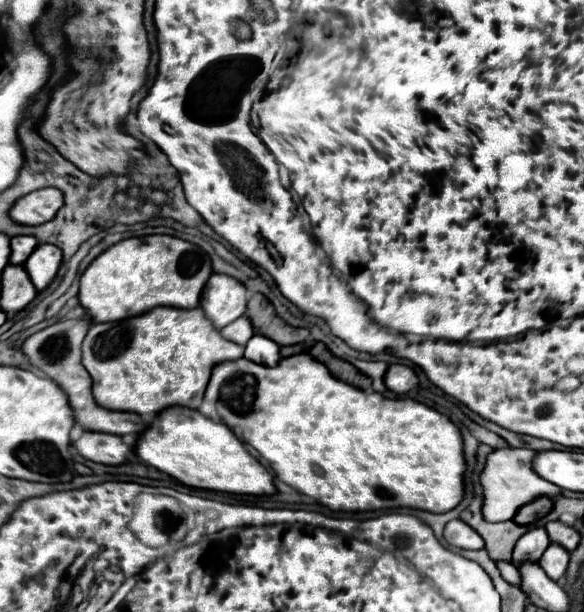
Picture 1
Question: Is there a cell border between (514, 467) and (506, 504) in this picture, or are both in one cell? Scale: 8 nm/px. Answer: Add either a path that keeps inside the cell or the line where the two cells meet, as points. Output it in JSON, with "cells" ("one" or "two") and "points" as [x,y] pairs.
{"cells":"one","points":[[510,494]]}

